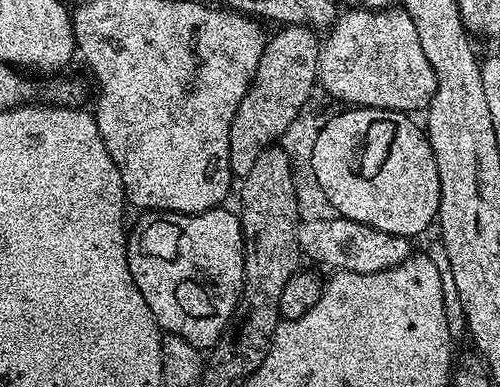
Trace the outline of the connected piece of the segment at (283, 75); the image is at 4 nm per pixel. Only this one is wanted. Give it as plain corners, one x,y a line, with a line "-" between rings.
289,24
279,30
281,32
276,32
273,36
271,33
267,37
262,50
262,58
258,62
258,70
244,95
246,98
250,98
250,108
254,108
254,118
258,118
266,126
264,134
270,134
270,139
273,142
279,139
281,132
282,134
287,133
292,128
290,126
299,118
300,111
307,106
308,100
313,99
314,95
311,92
312,77
316,73
322,47
321,37
307,24

